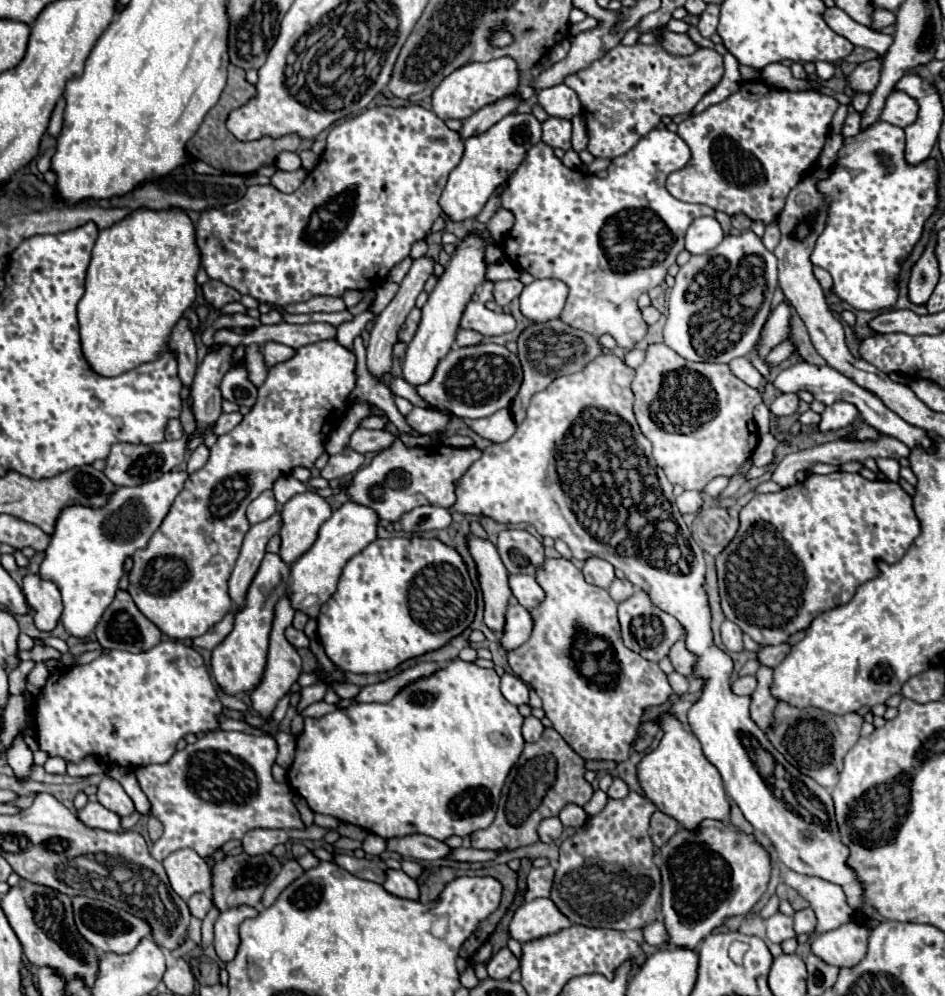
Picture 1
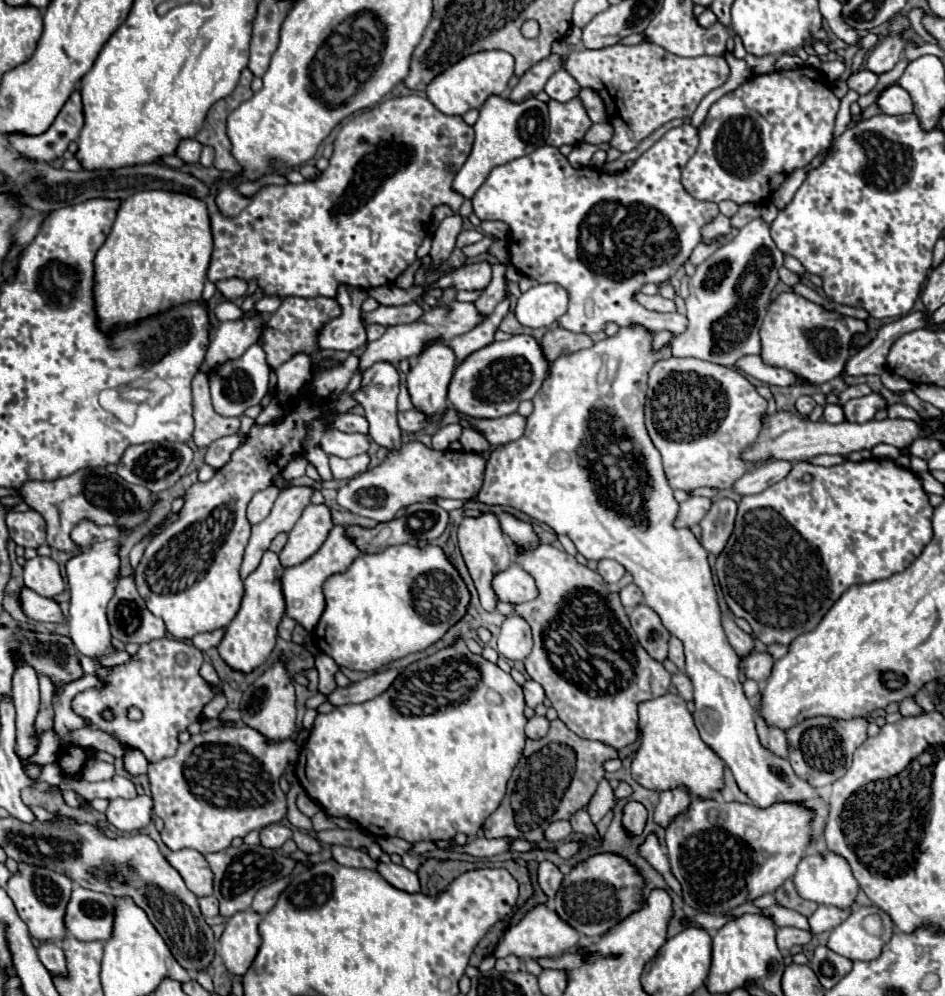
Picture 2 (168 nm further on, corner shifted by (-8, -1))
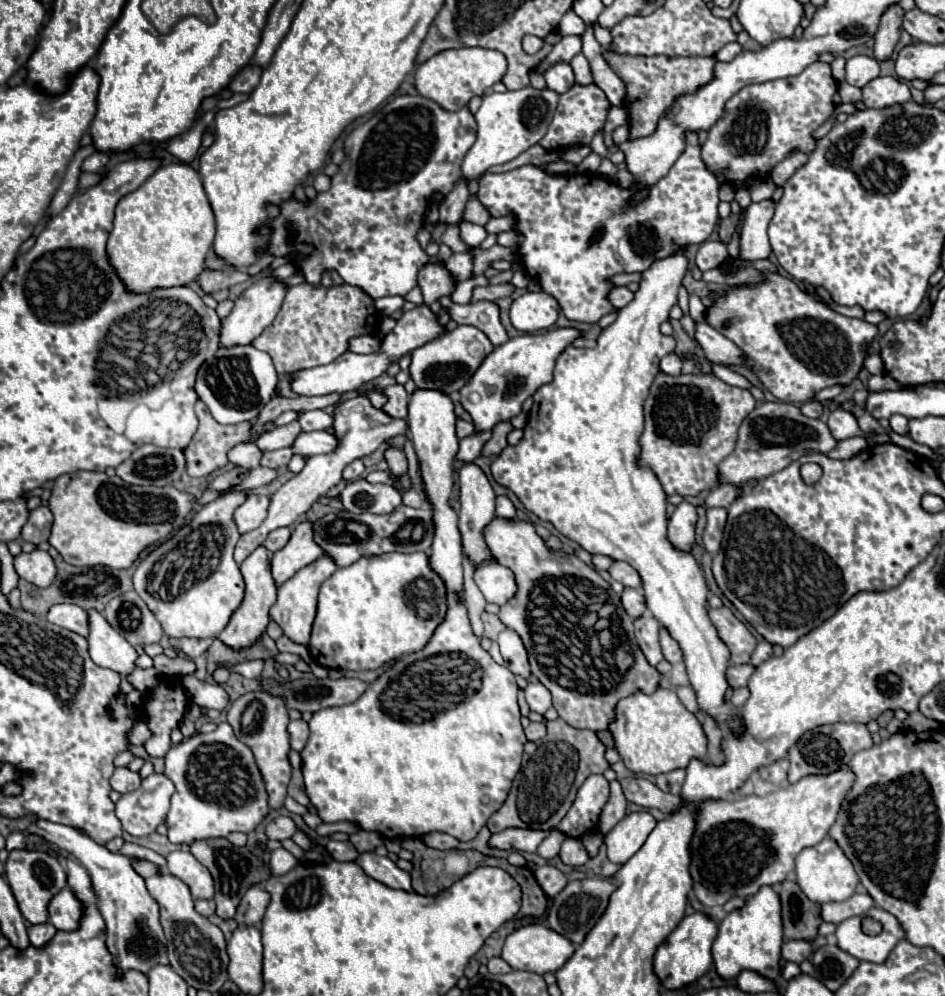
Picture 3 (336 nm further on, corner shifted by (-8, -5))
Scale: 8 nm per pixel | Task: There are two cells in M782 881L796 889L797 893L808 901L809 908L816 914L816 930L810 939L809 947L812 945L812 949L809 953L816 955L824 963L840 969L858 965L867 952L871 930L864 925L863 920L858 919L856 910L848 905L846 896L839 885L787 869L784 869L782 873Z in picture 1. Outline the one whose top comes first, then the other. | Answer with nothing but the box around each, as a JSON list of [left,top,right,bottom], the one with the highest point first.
[[782,869,858,934],[809,919,871,968]]

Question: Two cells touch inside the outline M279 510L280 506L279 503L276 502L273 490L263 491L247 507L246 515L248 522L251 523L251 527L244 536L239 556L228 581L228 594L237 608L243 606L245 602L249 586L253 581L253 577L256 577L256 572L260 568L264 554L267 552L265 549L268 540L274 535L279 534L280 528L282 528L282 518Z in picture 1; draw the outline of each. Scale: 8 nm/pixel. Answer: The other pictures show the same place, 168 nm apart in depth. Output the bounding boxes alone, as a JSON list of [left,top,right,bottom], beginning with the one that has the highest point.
[[246,490,280,525],[228,512,282,608]]

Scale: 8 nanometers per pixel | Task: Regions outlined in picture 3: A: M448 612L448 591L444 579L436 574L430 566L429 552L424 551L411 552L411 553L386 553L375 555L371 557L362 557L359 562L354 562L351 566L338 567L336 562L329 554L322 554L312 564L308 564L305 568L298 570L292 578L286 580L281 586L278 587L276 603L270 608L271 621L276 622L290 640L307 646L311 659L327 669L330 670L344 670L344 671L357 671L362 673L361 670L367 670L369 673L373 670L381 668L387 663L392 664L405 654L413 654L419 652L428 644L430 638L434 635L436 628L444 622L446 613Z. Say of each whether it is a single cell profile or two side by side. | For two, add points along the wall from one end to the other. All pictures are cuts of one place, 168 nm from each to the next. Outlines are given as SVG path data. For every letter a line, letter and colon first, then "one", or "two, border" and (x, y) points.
A: two, border (339, 567), (318, 588), (316, 613), (307, 645)

